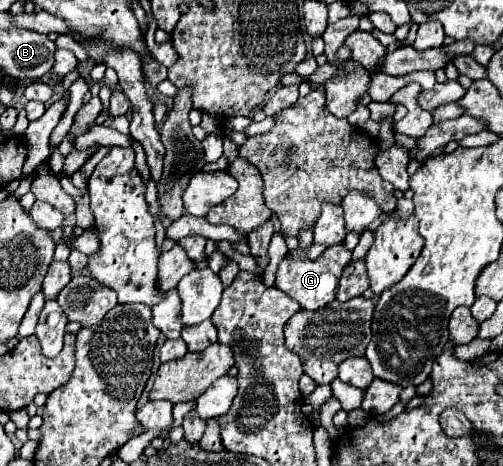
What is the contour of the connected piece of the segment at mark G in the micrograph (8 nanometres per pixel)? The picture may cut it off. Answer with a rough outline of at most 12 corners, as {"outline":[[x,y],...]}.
{"outline":[[344,244],[316,260],[282,260],[276,286],[304,310],[336,300],[352,254]]}

